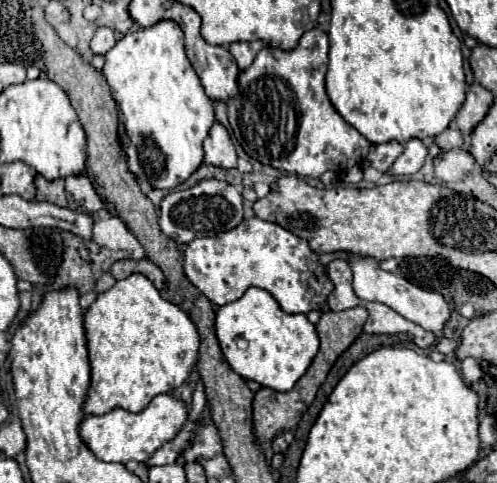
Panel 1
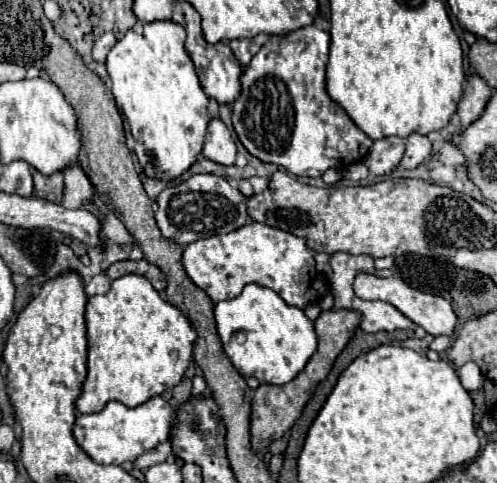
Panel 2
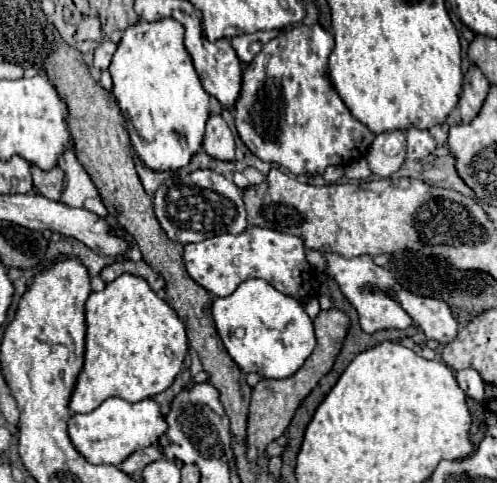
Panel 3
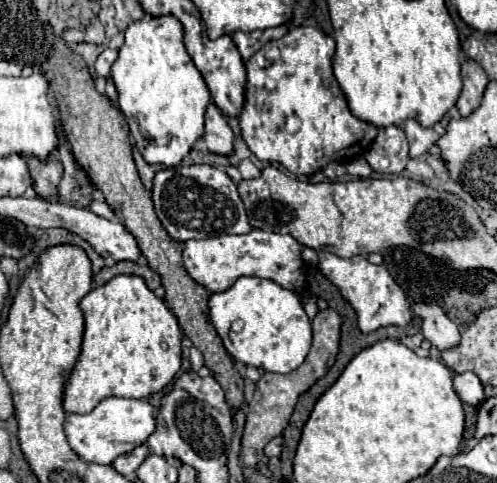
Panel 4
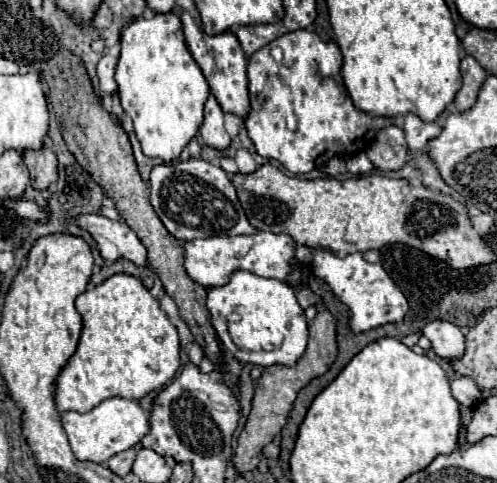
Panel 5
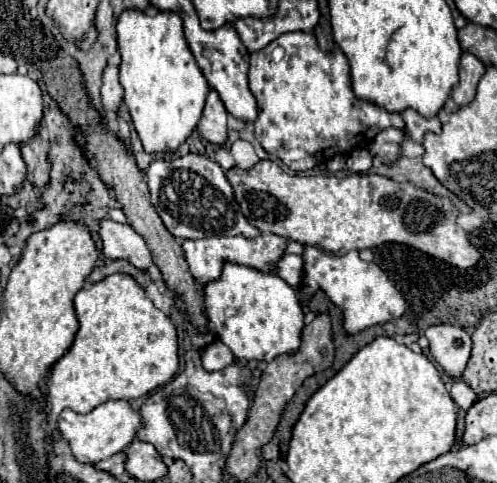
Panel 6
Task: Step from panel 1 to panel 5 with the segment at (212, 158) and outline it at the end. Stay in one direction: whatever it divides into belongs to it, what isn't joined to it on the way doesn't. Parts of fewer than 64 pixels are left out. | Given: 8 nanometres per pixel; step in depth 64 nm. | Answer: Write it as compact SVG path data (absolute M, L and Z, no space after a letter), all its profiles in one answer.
M214 96L208 98L206 108L204 108L204 122L200 126L200 138L204 144L224 150L230 146L230 136L224 128L224 112Z

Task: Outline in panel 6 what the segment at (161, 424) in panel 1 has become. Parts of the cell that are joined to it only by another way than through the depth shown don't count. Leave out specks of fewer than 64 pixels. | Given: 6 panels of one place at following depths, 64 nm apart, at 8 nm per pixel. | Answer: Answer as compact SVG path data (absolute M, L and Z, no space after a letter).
M108 400L88 414L78 414L70 408L62 410L58 416L58 434L70 444L72 456L82 464L96 464L108 456L122 452L136 436L142 418L126 400Z

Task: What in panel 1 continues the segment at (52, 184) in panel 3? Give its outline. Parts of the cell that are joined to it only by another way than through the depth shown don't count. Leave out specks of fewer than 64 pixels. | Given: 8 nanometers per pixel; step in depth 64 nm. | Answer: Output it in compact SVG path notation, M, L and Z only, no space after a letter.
M36 174L34 178L36 184L36 200L46 200L58 206L68 206L68 198L64 192L64 180L46 180L44 176Z

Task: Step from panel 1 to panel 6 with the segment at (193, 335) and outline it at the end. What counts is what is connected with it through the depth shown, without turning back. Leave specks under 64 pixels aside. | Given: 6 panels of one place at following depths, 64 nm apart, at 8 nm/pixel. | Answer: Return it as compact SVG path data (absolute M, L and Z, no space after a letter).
M112 274L104 280L84 288L74 298L74 310L80 322L80 328L74 336L70 350L58 358L48 374L46 382L49 413L45 429L45 439L50 439L57 432L58 414L64 408L86 414L108 400L134 400L154 388L166 384L178 370L178 334L170 318L158 310L144 290L128 274Z

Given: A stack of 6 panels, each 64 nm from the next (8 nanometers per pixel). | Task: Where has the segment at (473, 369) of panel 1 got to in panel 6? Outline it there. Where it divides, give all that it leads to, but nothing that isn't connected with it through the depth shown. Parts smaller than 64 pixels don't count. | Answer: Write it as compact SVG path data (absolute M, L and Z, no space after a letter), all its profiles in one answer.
M456 380L456 382L452 384L450 396L452 396L452 400L456 402L456 406L462 408L462 410L468 410L468 408L478 400L478 396L470 390L470 386L468 386L464 380Z

